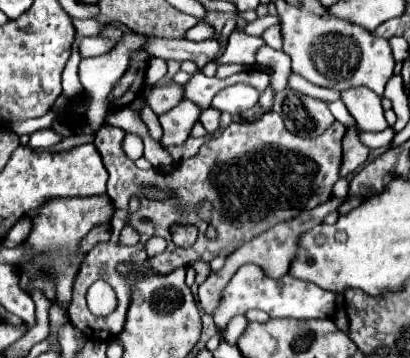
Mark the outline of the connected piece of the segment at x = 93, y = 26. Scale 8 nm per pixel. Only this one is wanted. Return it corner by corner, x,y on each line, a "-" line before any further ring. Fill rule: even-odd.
73,18
73,26
77,30
77,36
97,36
99,34
99,28
103,28
103,24
99,24
97,20
77,20

